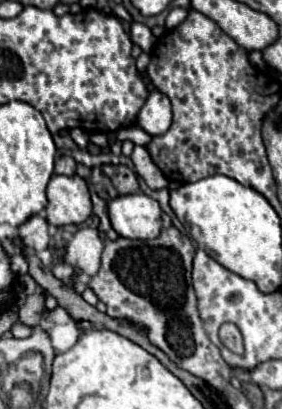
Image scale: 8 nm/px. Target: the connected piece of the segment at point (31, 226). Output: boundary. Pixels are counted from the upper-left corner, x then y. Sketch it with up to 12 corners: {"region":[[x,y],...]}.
{"region":[[32,216],[18,230],[26,248],[42,252],[50,246],[48,222]]}

